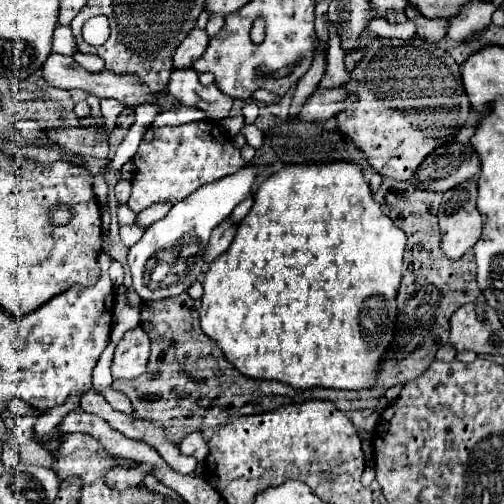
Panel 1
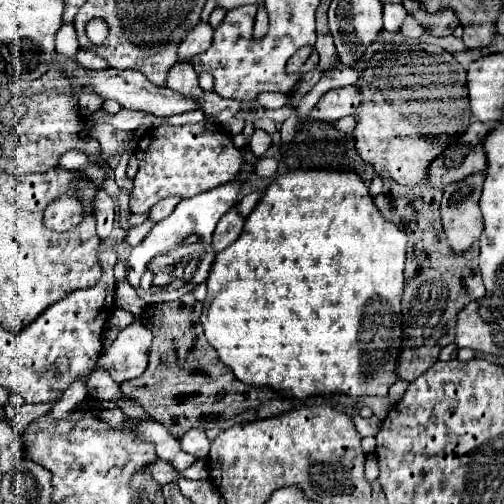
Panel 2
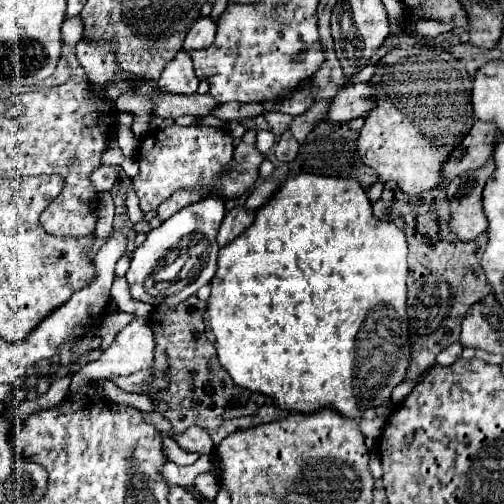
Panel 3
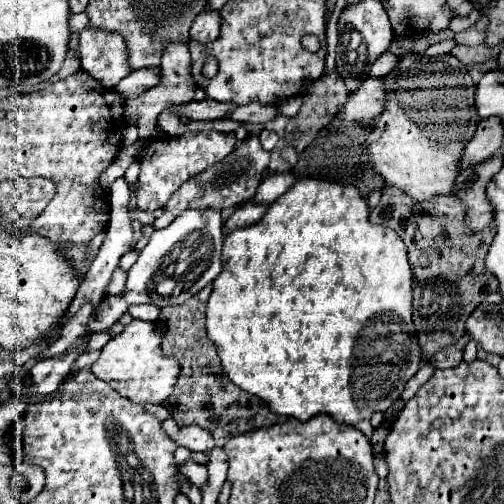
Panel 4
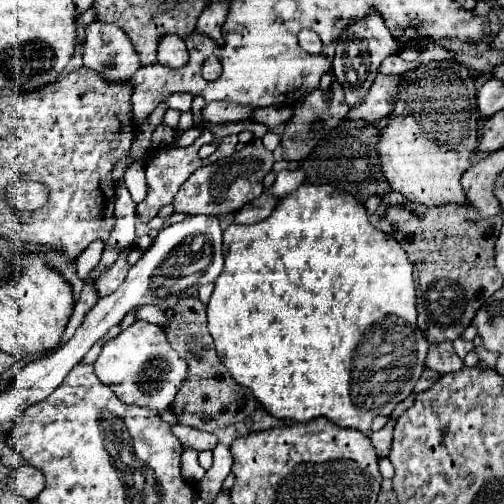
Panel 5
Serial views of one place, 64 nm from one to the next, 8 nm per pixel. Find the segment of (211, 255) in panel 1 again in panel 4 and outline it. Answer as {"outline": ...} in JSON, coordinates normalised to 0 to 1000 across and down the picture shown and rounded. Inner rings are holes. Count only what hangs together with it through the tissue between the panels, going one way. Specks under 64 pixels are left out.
{"outline":[[[488,401],[488,405],[472,409],[468,421],[460,425],[460,433],[448,440],[444,464],[456,464],[468,452],[488,452],[488,448],[508,444],[528,425],[528,417],[532,417],[528,405],[508,405],[508,401],[504,405],[500,401]]]}

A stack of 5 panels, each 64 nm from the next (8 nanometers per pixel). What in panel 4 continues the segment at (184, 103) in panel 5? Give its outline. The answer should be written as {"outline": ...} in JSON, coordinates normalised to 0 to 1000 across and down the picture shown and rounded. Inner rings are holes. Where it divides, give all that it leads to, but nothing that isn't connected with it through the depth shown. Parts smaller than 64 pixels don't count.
{"outline":[[[337,87],[333,95],[325,95],[325,115],[321,115],[321,163],[317,171],[310,171],[302,183],[286,183],[286,190],[274,194],[254,194],[246,202],[246,226],[258,230],[266,222],[278,226],[274,234],[274,270],[278,274],[294,274],[302,270],[310,256],[310,238],[313,228],[333,214],[333,206],[373,206],[385,194],[385,163],[381,163],[381,147],[377,147],[377,103],[373,103],[373,87]]]}

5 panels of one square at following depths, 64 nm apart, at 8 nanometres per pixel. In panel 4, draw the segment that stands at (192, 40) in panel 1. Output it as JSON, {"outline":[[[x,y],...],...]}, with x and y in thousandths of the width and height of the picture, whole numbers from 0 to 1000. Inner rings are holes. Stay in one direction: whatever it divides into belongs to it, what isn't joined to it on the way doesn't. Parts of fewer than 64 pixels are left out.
{"outline":[[[409,20],[401,24],[377,60],[377,75],[393,79],[401,87],[413,87],[437,71],[437,24],[433,20]]]}

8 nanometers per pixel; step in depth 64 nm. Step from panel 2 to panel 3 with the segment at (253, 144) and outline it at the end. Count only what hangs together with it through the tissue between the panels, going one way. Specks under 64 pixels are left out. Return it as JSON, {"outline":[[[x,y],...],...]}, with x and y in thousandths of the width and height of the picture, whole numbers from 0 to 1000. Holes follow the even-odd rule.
{"outline":[[[516,258],[512,262],[512,282],[508,282],[508,294],[516,302],[532,302],[548,282],[548,270],[536,262],[536,258]]]}

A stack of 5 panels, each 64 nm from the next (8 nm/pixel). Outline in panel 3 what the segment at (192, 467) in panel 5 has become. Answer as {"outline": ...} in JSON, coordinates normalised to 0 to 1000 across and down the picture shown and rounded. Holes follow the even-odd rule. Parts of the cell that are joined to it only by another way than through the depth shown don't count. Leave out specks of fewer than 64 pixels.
{"outline":[[[405,937],[405,940],[389,944],[385,964],[393,968],[393,976],[401,976],[401,980],[405,980],[405,988],[425,992],[425,988],[429,988],[429,980],[433,980],[433,952],[429,952],[417,937]]]}

